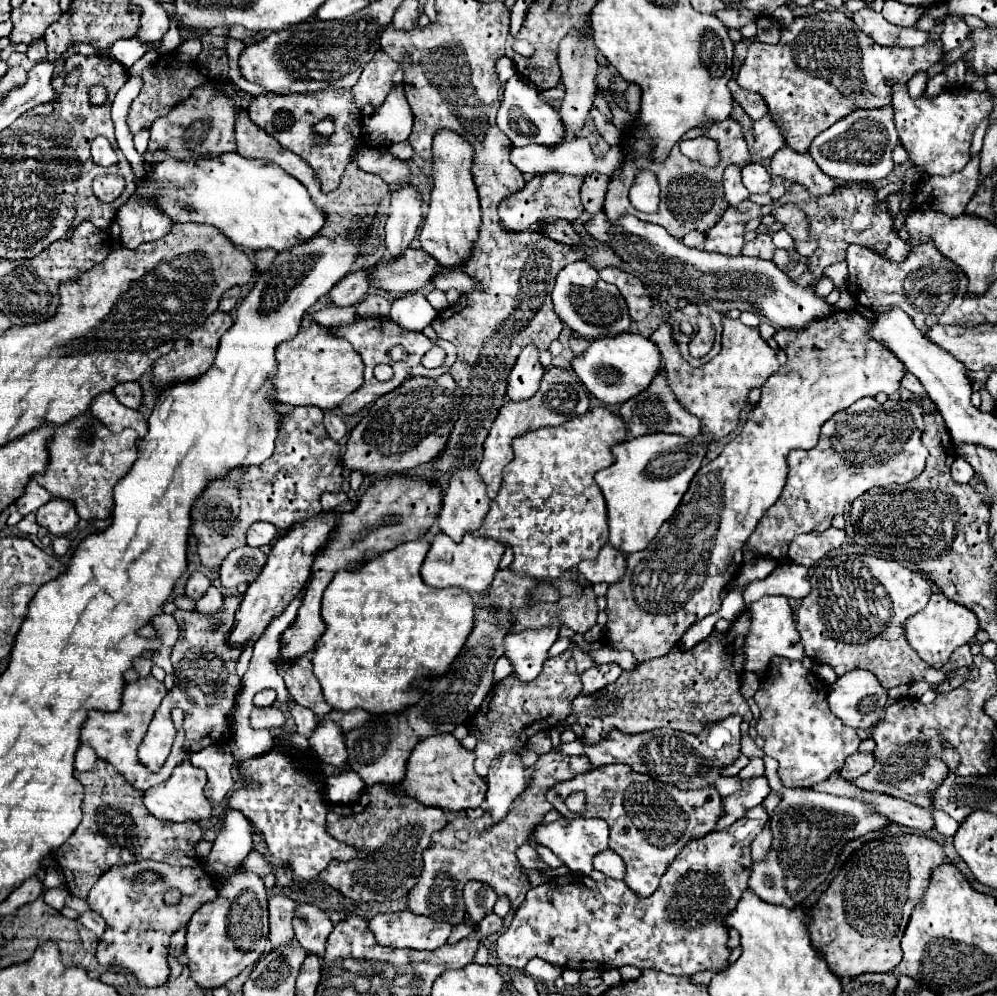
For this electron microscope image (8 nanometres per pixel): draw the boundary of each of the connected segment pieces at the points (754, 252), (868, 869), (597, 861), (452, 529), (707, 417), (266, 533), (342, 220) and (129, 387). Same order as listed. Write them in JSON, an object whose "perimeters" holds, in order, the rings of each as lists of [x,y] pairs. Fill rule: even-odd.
{"perimeters":[[[[765,233],[765,236],[757,235],[753,241],[745,243],[743,247],[743,255],[751,255],[751,257],[761,257],[761,259],[773,259],[775,253],[775,245],[772,241],[773,234]]],[[[917,833],[865,843],[809,911],[811,943],[825,957],[829,969],[839,977],[893,971],[903,957],[901,937],[911,911],[929,885],[931,869],[943,859],[943,847]]],[[[605,849],[605,851],[597,853],[593,859],[593,867],[611,879],[623,879],[623,875],[625,875],[625,865],[623,865],[621,857],[617,853],[613,853],[613,849]]],[[[477,465],[463,467],[461,473],[455,471],[453,477],[449,479],[449,487],[447,487],[445,497],[443,497],[443,511],[439,517],[441,533],[449,535],[453,541],[459,543],[465,533],[471,533],[483,525],[483,519],[489,511],[489,503],[491,503],[491,499],[485,493],[485,483],[477,471]]],[[[723,315],[723,349],[711,359],[707,365],[695,369],[691,367],[679,353],[679,347],[673,341],[673,333],[669,325],[661,325],[651,339],[663,351],[663,367],[665,375],[671,383],[673,393],[679,403],[689,409],[689,413],[697,415],[701,425],[713,433],[713,439],[721,439],[729,435],[739,421],[739,413],[747,403],[747,395],[753,387],[761,387],[775,371],[777,371],[777,351],[769,347],[767,341],[761,339],[759,329],[745,327],[739,319],[727,319]]],[[[265,521],[253,523],[247,529],[247,545],[251,545],[251,547],[269,545],[275,537],[277,537],[277,527],[271,525],[271,523],[265,523]]],[[[351,161],[349,167],[345,169],[345,173],[341,175],[341,183],[335,189],[335,193],[321,193],[319,181],[315,177],[305,187],[319,207],[329,209],[329,219],[325,221],[325,227],[321,229],[319,235],[325,235],[325,237],[331,237],[331,239],[337,237],[337,235],[345,235],[345,233],[359,235],[359,229],[365,231],[365,227],[371,225],[369,213],[373,213],[379,207],[379,201],[383,201],[383,197],[389,193],[389,185],[381,177],[359,169],[355,161]]],[[[133,381],[133,383],[119,383],[115,389],[113,389],[113,395],[125,403],[127,407],[133,407],[133,409],[139,409],[141,405],[141,387]]]]}

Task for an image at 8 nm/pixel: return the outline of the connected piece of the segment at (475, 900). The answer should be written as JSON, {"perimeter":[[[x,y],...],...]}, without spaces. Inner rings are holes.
{"perimeter":[[[469,881],[463,889],[463,899],[467,905],[469,917],[477,925],[485,915],[489,915],[493,911],[497,895],[489,885],[479,883],[479,881]]]}

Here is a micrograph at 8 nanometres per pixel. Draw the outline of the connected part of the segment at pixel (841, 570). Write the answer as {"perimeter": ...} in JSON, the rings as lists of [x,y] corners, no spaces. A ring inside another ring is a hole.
{"perimeter":[[[841,555],[823,559],[811,575],[811,593],[797,611],[797,631],[805,645],[805,655],[817,663],[831,665],[837,677],[853,671],[871,671],[885,689],[927,681],[943,683],[953,671],[971,667],[970,645],[957,648],[941,668],[929,667],[909,649],[903,623],[919,613],[931,597],[931,585],[921,575],[897,561],[871,555]]]}

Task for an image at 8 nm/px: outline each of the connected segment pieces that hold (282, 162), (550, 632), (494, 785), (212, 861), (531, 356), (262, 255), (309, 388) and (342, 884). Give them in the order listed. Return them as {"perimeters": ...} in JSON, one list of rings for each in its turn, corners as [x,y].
{"perimeters":[[[[237,109],[237,121],[235,121],[235,143],[237,143],[237,153],[247,159],[269,159],[277,163],[279,167],[287,171],[295,171],[297,175],[297,161],[293,163],[291,151],[283,149],[269,133],[263,129],[257,129],[255,123],[247,117],[245,109]]],[[[557,625],[525,629],[521,633],[509,633],[505,637],[505,657],[511,659],[515,675],[521,681],[531,681],[541,673],[543,663],[547,661],[547,653],[551,645],[557,641],[557,637]]],[[[507,751],[491,761],[487,773],[487,807],[495,823],[507,815],[513,799],[519,797],[527,787],[525,771],[521,751]]],[[[233,809],[225,813],[225,827],[217,833],[211,853],[205,861],[207,873],[225,873],[227,869],[239,867],[245,855],[251,851],[251,829],[249,821]]],[[[533,345],[525,347],[507,377],[505,403],[523,401],[523,399],[533,397],[539,389],[539,381],[541,381],[543,373],[545,373],[545,369],[539,363],[539,351]]],[[[274,249],[259,250],[255,253],[255,262],[257,261],[257,270],[265,271],[273,263],[277,252]]],[[[305,321],[299,333],[275,349],[277,373],[273,377],[275,401],[283,405],[315,405],[323,411],[335,409],[349,393],[363,385],[361,357],[349,341],[341,341],[315,321]]],[[[389,785],[367,787],[359,803],[329,805],[327,809],[327,833],[337,841],[353,845],[361,855],[345,863],[333,861],[319,879],[351,901],[395,901],[417,885],[423,865],[421,853],[429,847],[431,835],[445,825],[447,817],[437,807],[425,807],[411,797],[401,797]]]]}

